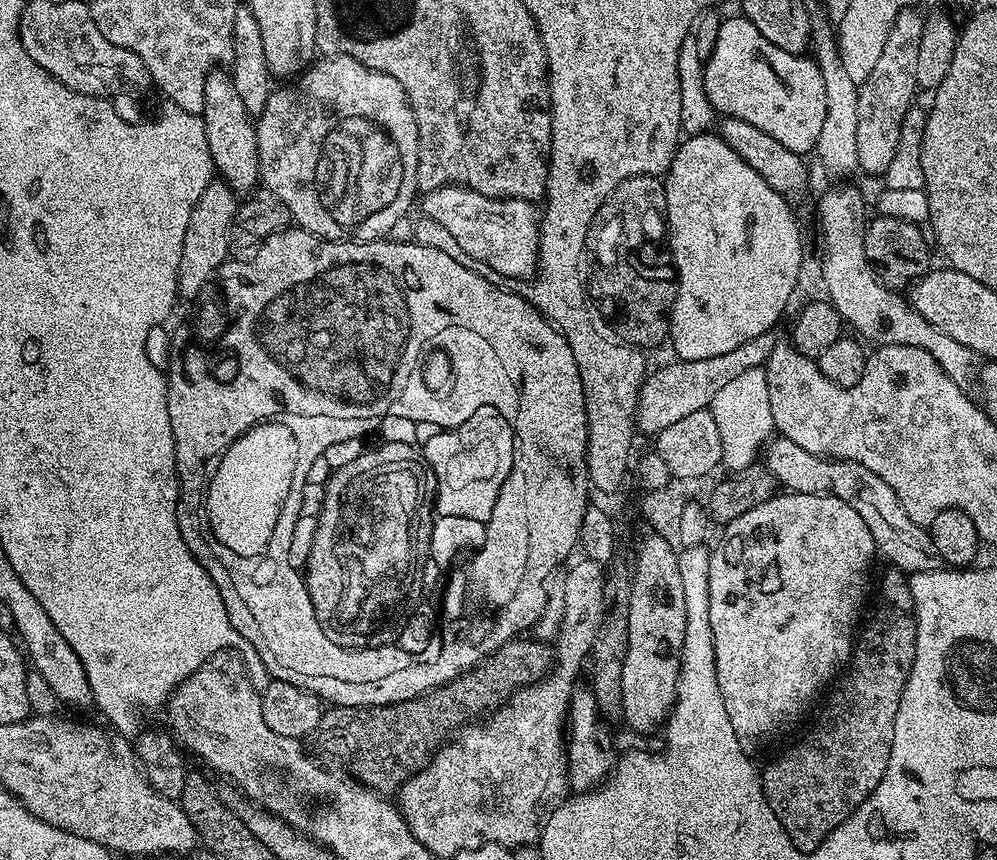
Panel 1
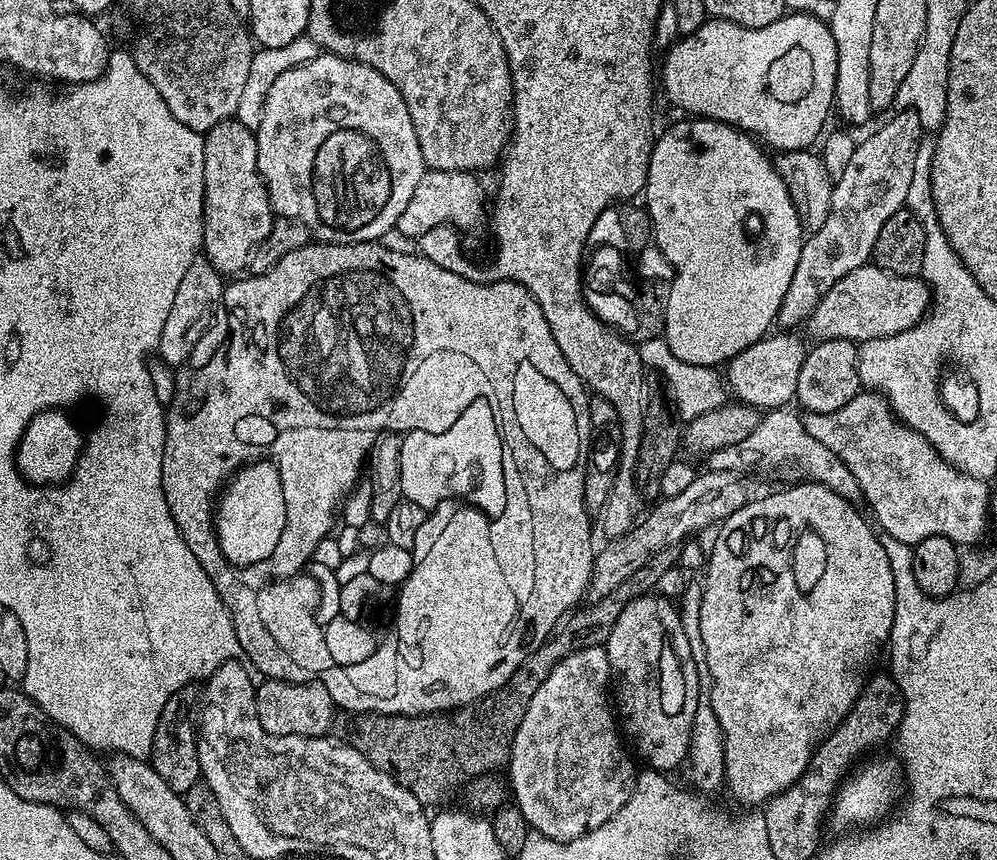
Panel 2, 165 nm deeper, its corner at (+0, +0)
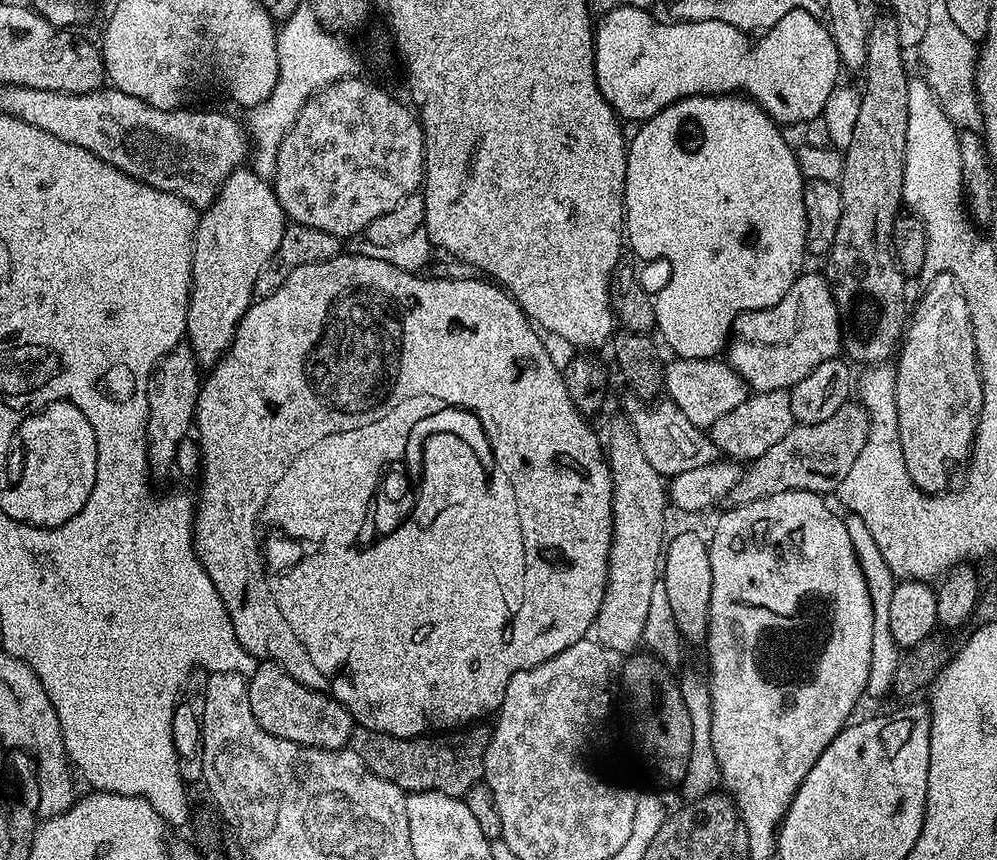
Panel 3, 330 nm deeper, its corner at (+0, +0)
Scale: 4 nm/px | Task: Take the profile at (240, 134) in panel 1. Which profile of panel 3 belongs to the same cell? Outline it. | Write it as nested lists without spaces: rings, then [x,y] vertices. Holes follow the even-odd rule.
[[[241,166],[224,180],[211,204],[199,213],[196,221],[196,239],[192,241],[192,289],[188,291],[188,331],[187,347],[196,356],[201,366],[215,365],[216,361],[227,352],[232,345],[232,336],[246,310],[254,303],[252,291],[254,282],[262,266],[270,262],[270,254],[278,250],[278,242],[282,242],[282,234],[286,227],[286,217],[278,202],[273,185],[268,184],[248,166]]]

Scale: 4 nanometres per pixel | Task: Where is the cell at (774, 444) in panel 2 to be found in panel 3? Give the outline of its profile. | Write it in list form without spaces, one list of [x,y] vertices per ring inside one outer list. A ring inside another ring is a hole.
[[[628,394],[624,400],[624,412],[638,438],[638,446],[642,446],[642,454],[646,454],[650,466],[654,466],[662,477],[671,478],[721,459],[722,454],[714,446],[711,435],[705,429],[694,426],[694,422],[690,422],[690,418],[686,418],[672,400],[660,398],[649,402],[635,394]]]

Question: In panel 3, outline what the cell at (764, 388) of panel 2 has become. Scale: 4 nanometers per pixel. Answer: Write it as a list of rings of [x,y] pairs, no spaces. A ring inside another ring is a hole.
[[[672,358],[664,366],[664,392],[667,399],[672,400],[690,422],[694,422],[694,426],[708,430],[718,418],[722,418],[722,414],[734,410],[734,406],[742,406],[750,389],[731,364],[723,359]]]

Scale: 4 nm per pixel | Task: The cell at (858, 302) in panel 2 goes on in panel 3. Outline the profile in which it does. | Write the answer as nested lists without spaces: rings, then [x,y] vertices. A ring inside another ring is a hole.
[[[808,271],[797,278],[794,286],[790,286],[790,290],[786,290],[786,294],[774,306],[759,308],[756,312],[744,312],[738,316],[726,344],[727,363],[748,383],[752,392],[791,390],[795,384],[802,382],[802,378],[806,378],[806,374],[810,374],[810,370],[814,370],[814,366],[837,359],[841,352],[842,317],[829,277]]]

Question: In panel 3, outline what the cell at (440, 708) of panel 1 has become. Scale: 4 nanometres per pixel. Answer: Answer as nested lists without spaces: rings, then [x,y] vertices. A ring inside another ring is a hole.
[[[468,726],[451,734],[425,734],[416,737],[392,737],[369,728],[353,727],[350,750],[378,778],[394,782],[403,792],[441,792],[464,798],[484,775],[484,755],[488,749],[487,727]]]

